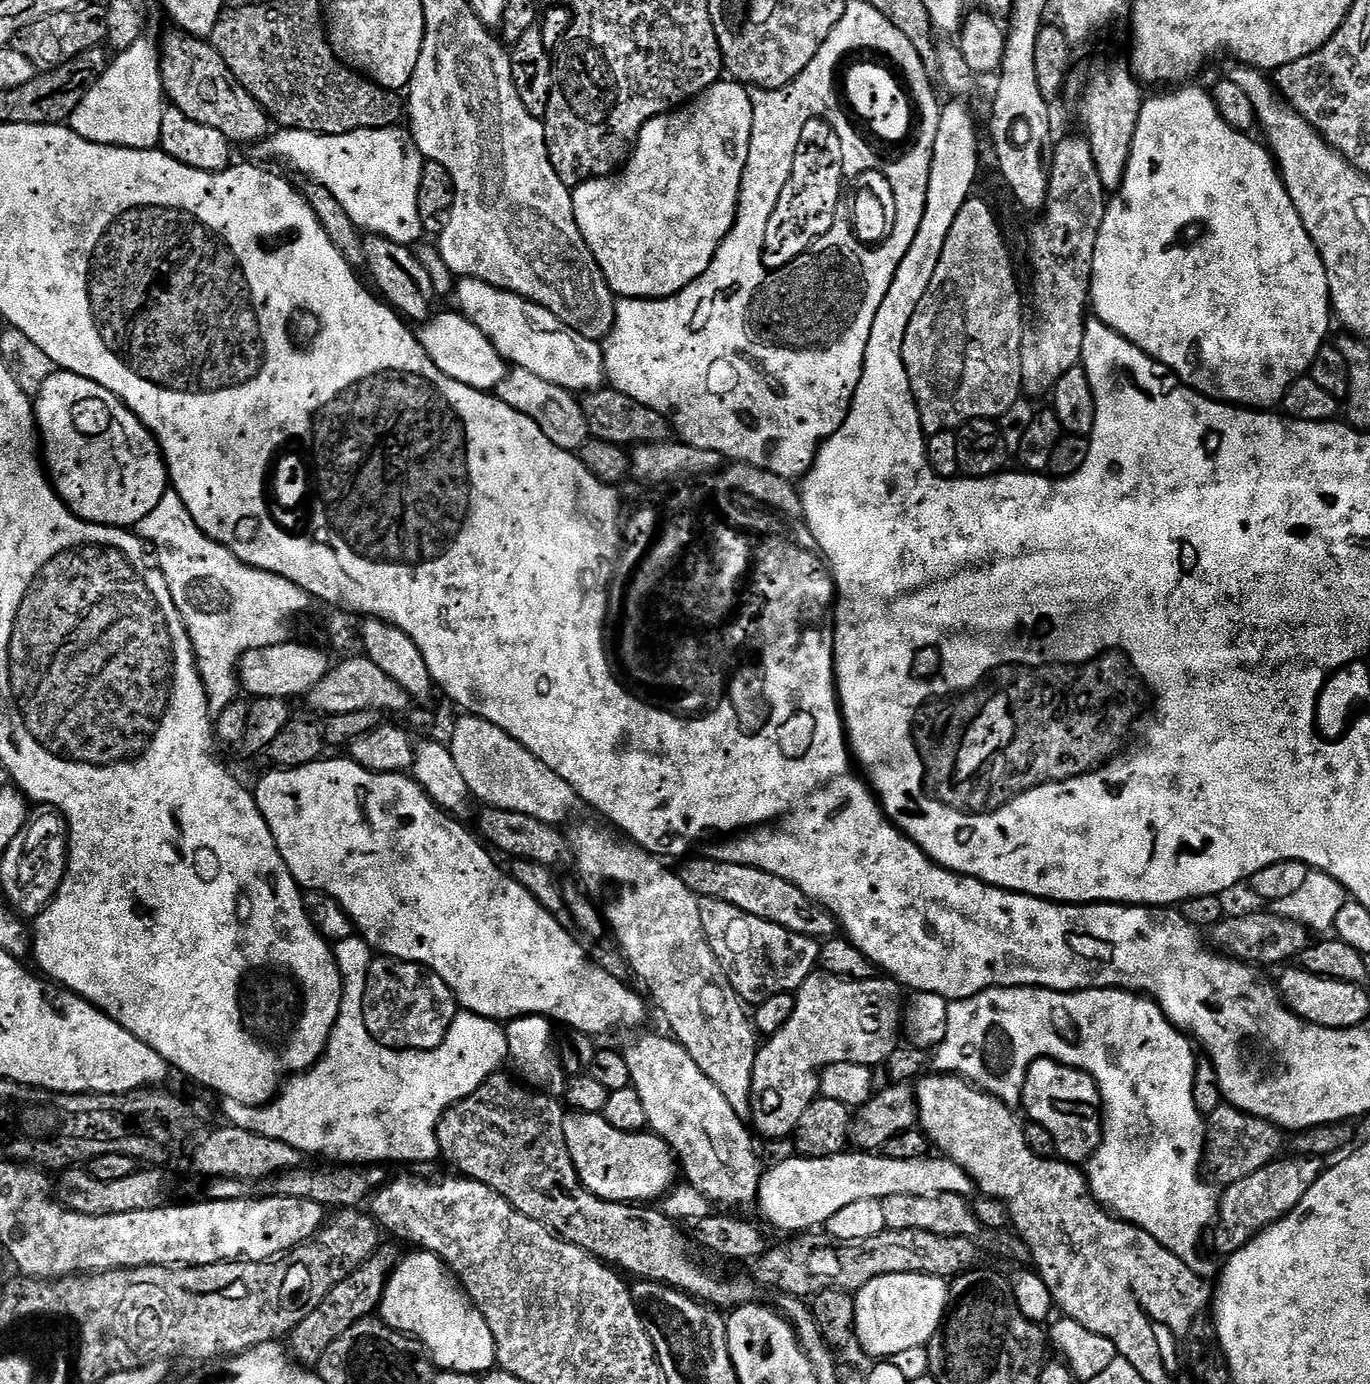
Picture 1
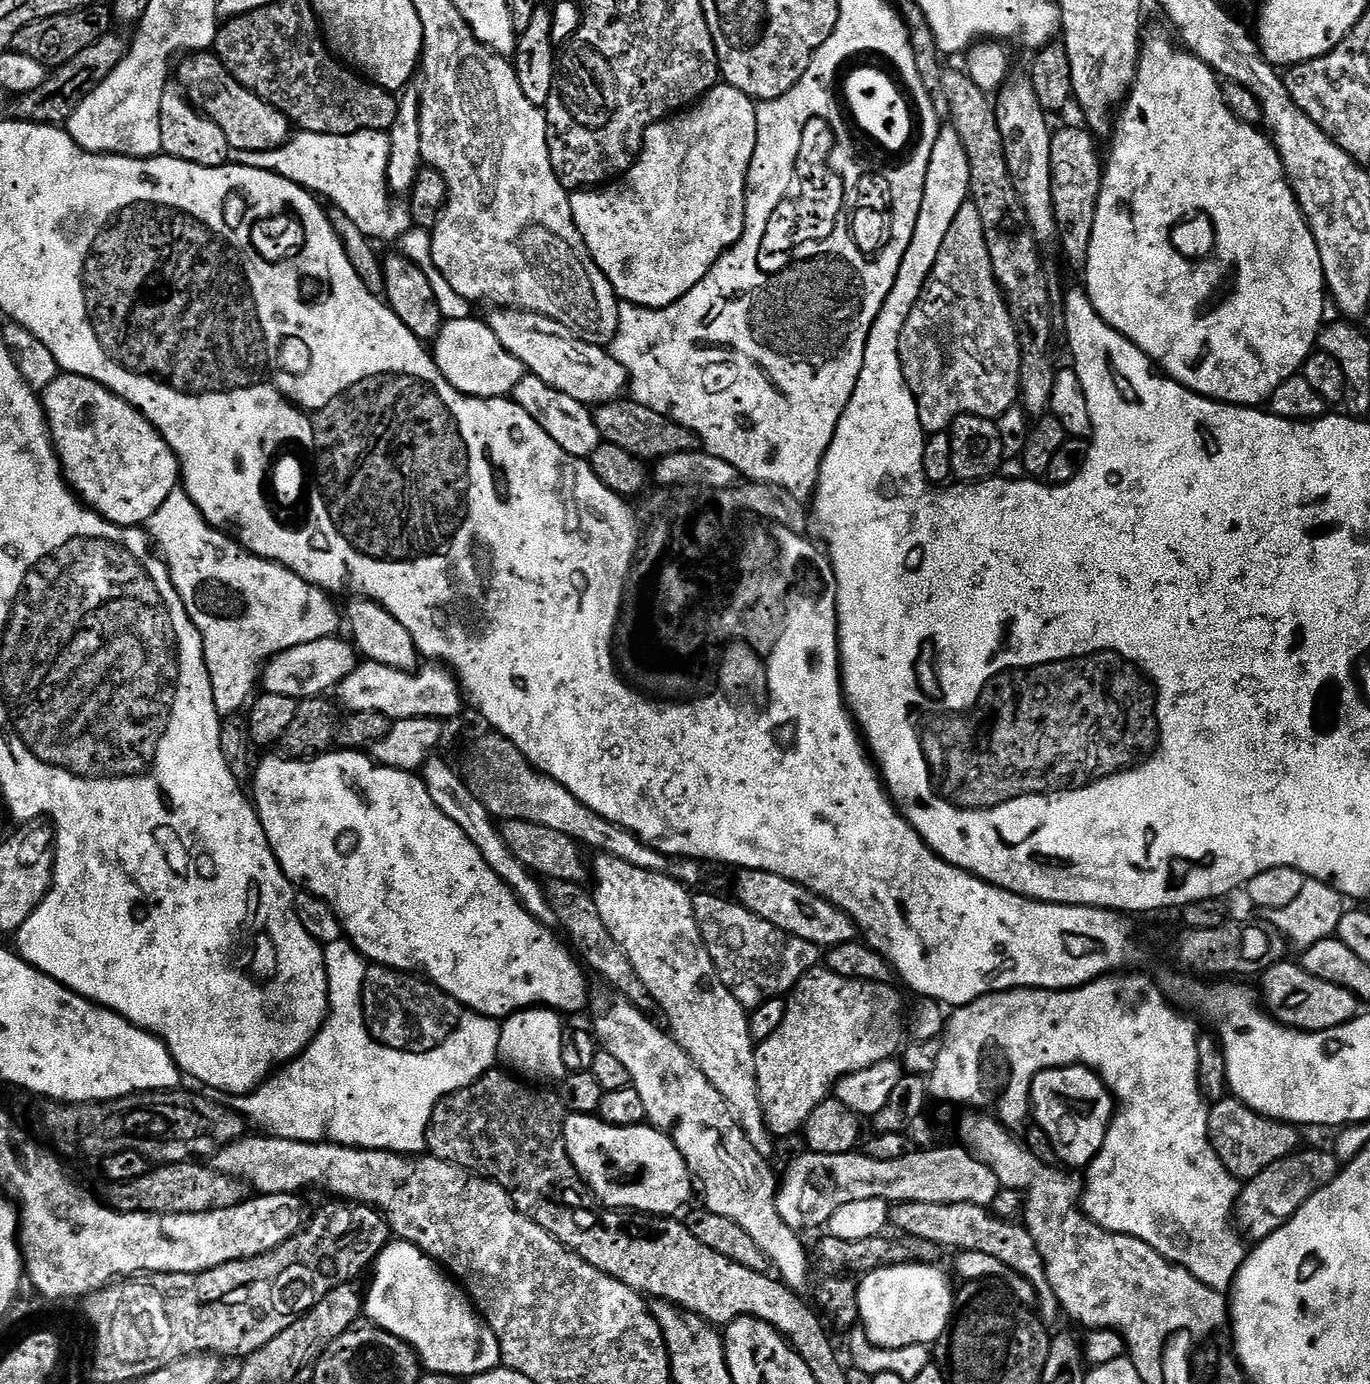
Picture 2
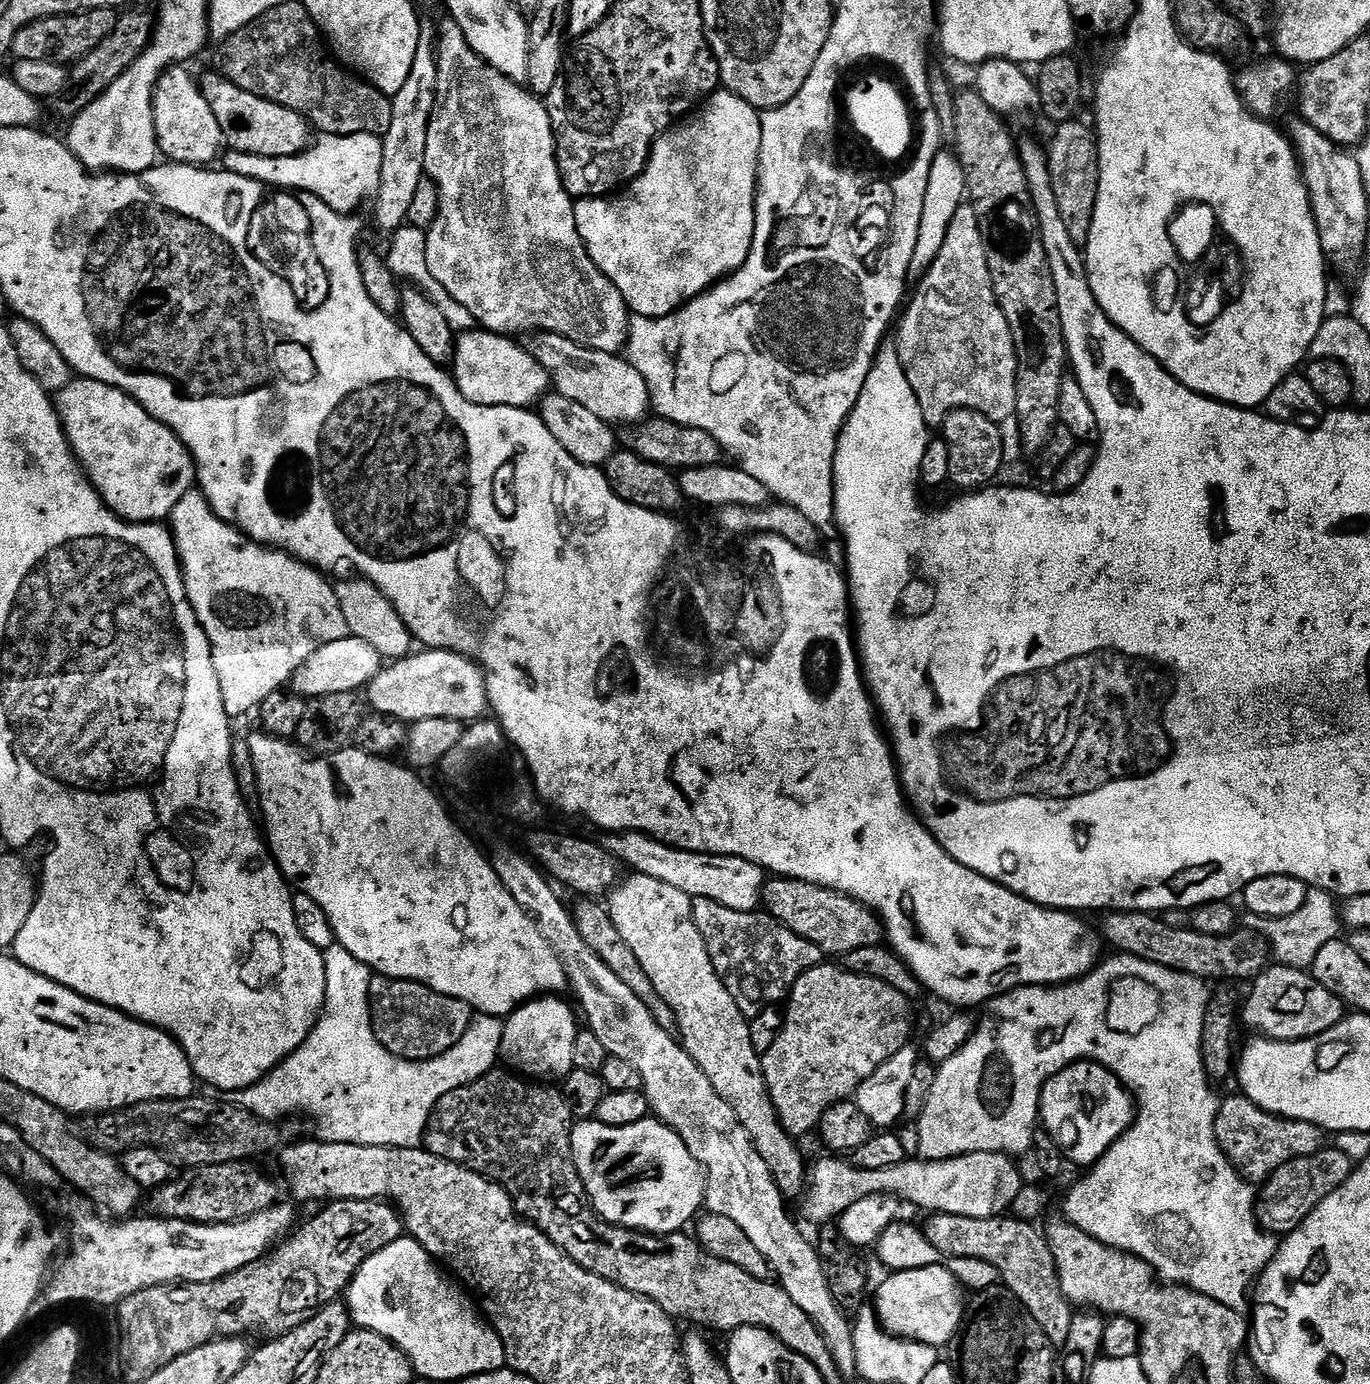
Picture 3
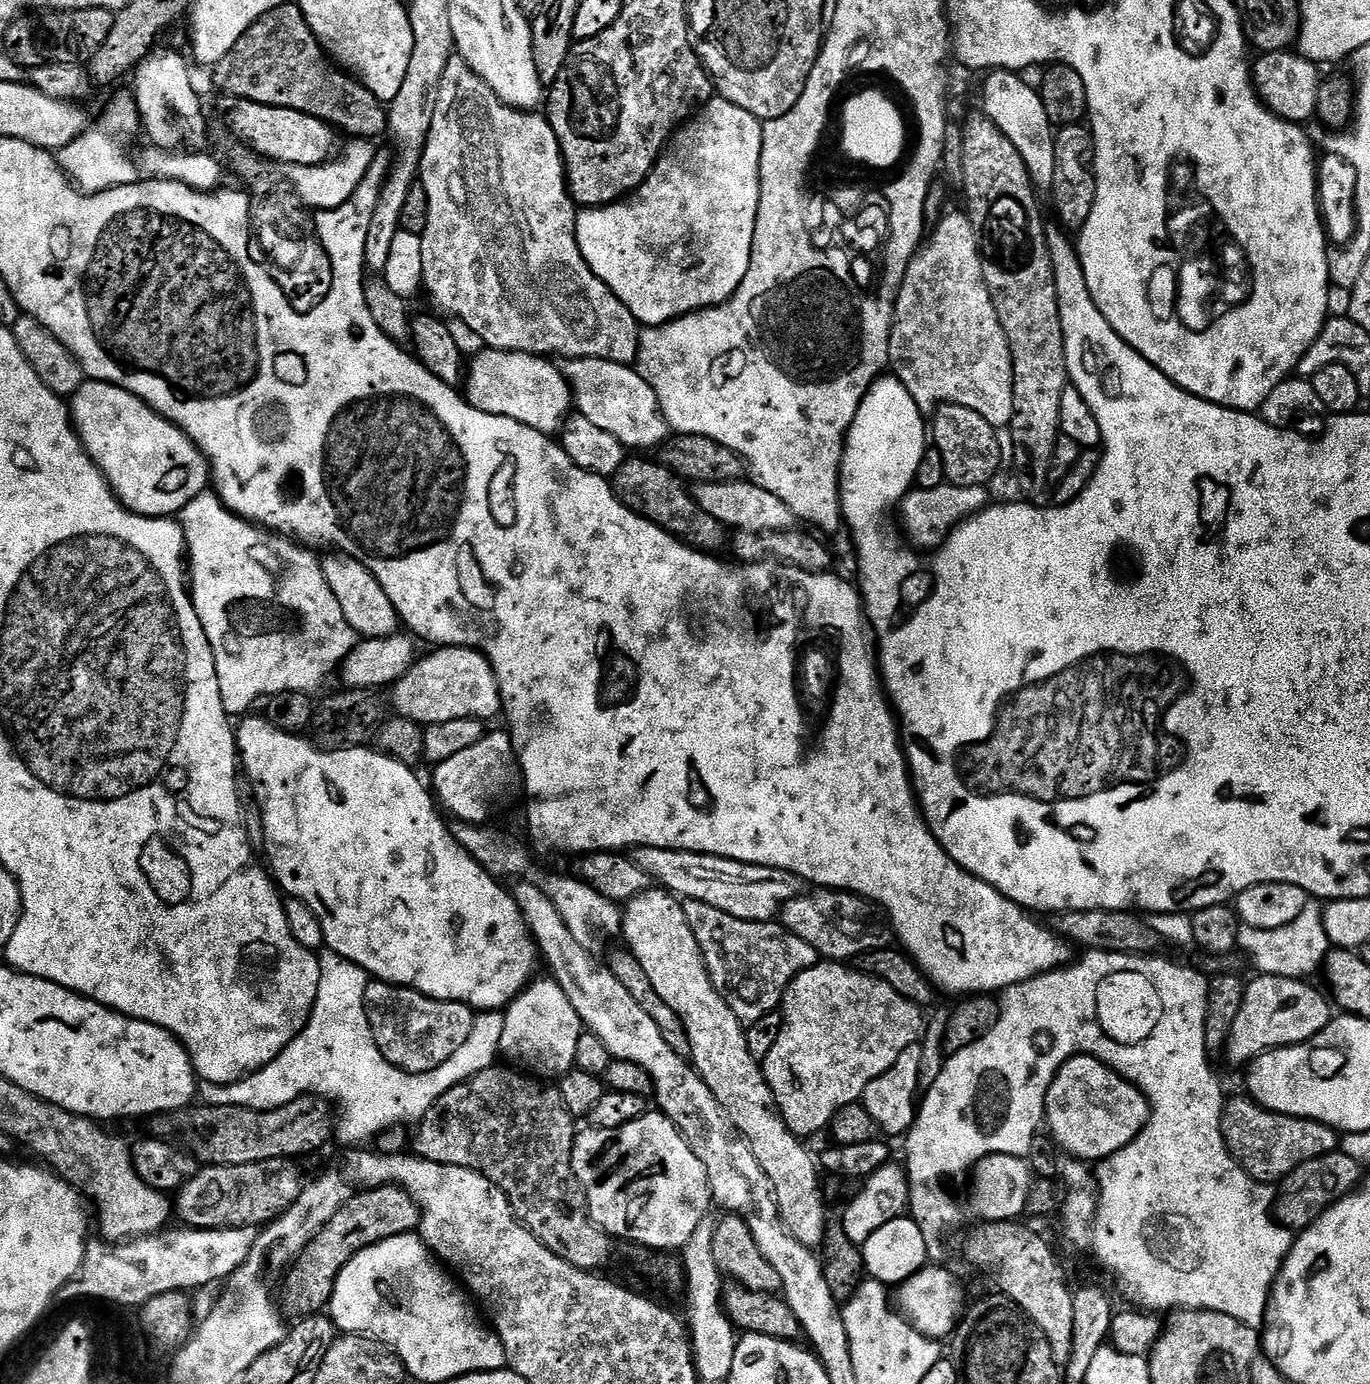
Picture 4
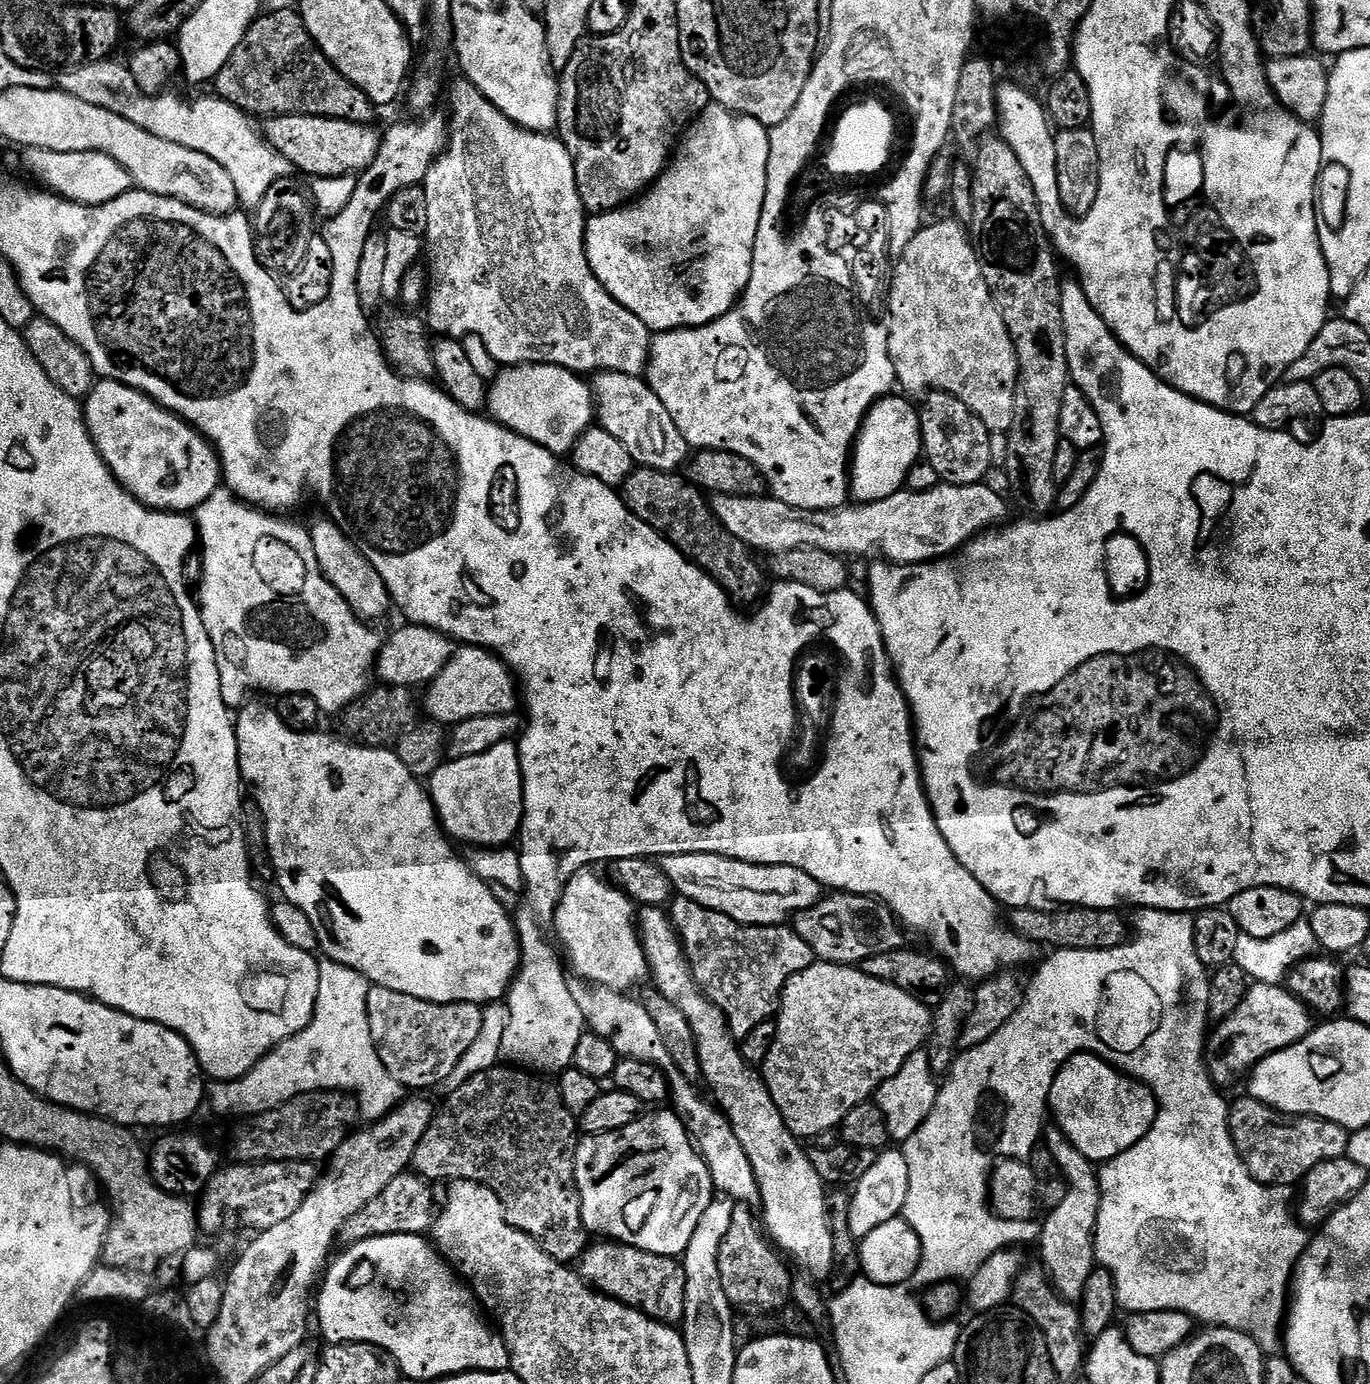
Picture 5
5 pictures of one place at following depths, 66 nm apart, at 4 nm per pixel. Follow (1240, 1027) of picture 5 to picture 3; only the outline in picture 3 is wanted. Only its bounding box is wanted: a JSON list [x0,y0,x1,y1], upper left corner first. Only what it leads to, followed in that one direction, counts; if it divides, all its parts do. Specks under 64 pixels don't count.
[1242,963,1346,1040]

